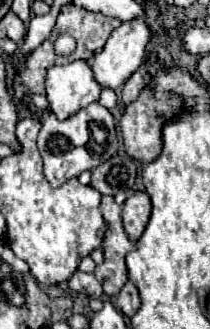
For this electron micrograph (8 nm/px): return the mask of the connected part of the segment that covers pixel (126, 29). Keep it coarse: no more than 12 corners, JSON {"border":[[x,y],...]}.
{"border":[[145,18],[115,28],[91,62],[103,88],[119,90],[141,66]]}

